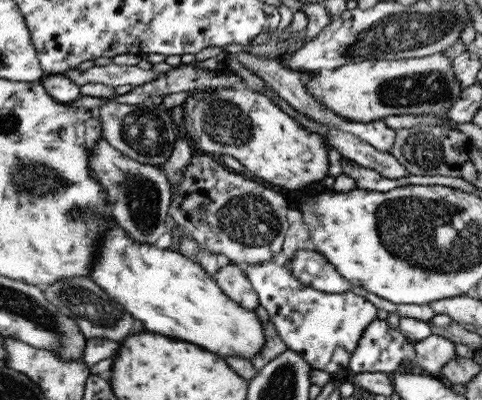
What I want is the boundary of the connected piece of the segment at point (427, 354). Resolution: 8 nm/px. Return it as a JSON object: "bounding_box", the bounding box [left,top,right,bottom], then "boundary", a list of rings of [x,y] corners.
{"bounding_box":[413,334,455,376],"boundary":[[[430,334],[429,337],[413,344],[415,363],[423,373],[439,376],[441,368],[455,357],[454,344],[447,339]]]}

